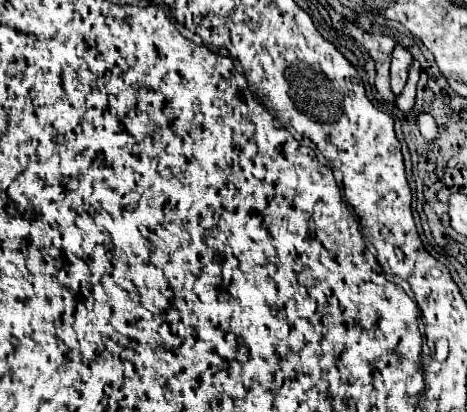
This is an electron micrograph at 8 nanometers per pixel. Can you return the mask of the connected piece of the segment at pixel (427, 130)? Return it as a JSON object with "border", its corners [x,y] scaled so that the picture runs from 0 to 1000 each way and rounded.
{"border":[[[897,277],[891,301],[906,333],[919,345],[929,342],[938,333],[938,303],[921,277]]]}

